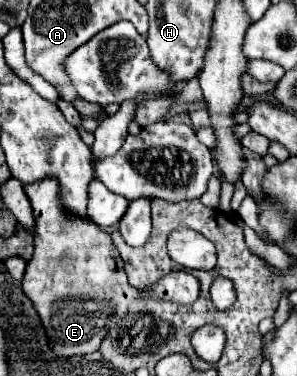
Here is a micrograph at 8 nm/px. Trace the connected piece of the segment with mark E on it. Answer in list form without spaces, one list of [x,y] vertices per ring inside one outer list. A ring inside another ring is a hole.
[[[43,178],[41,182],[33,182],[23,186],[25,194],[31,202],[33,216],[35,216],[35,252],[31,260],[27,262],[27,270],[23,276],[23,292],[31,298],[35,304],[35,310],[39,312],[43,326],[47,328],[47,336],[51,340],[51,346],[55,348],[57,356],[83,356],[97,352],[101,342],[105,340],[105,312],[113,312],[119,316],[125,316],[129,312],[131,302],[143,299],[146,293],[133,288],[127,282],[123,260],[119,256],[119,250],[115,248],[111,234],[101,230],[95,222],[83,216],[75,216],[65,212],[61,200],[59,200],[59,188],[57,178]]]

